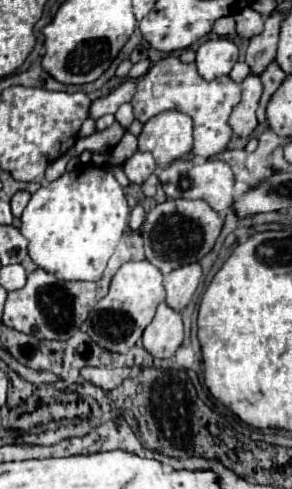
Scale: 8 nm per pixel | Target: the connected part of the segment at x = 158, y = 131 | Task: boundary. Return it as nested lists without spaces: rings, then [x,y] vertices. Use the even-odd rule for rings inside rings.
[[[178,110],[156,114],[144,124],[138,136],[138,150],[150,152],[158,166],[186,156],[192,150],[192,118]]]

